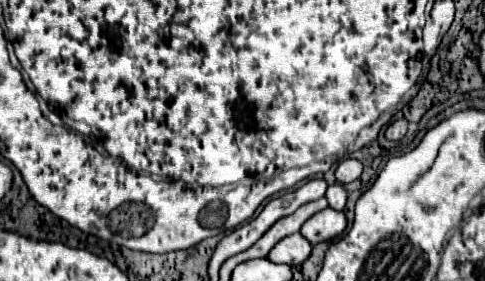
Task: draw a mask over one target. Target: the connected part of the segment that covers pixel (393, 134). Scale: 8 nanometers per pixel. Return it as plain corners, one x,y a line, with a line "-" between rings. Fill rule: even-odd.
400,118
400,120
394,120
388,128
386,128
386,138
388,140
400,140
408,130
408,120

